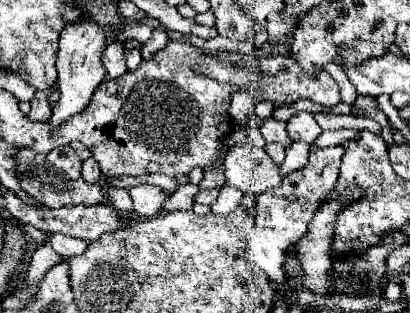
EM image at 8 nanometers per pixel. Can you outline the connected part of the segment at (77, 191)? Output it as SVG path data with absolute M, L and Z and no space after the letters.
M19 147L19 151L17 151L17 177L21 179L21 189L25 189L27 195L31 195L39 203L53 207L53 209L65 207L65 205L95 205L95 203L103 201L101 185L91 185L83 179L77 179L77 181L69 179L63 171L49 165L45 155L41 155L29 147Z

